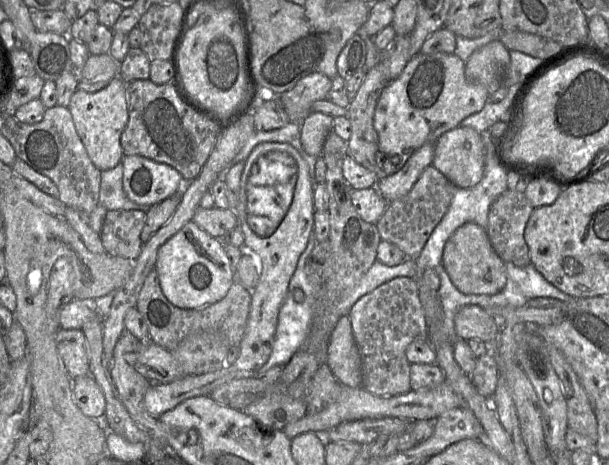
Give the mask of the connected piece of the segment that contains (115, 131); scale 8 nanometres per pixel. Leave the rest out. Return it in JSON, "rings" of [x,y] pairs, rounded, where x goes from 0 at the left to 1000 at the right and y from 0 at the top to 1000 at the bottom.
{"rings":[[[197,166],[186,168],[172,189],[154,200],[126,189],[115,211],[112,237],[146,342],[163,368],[184,363],[200,346],[197,299],[210,262],[210,215],[207,178]]]}

